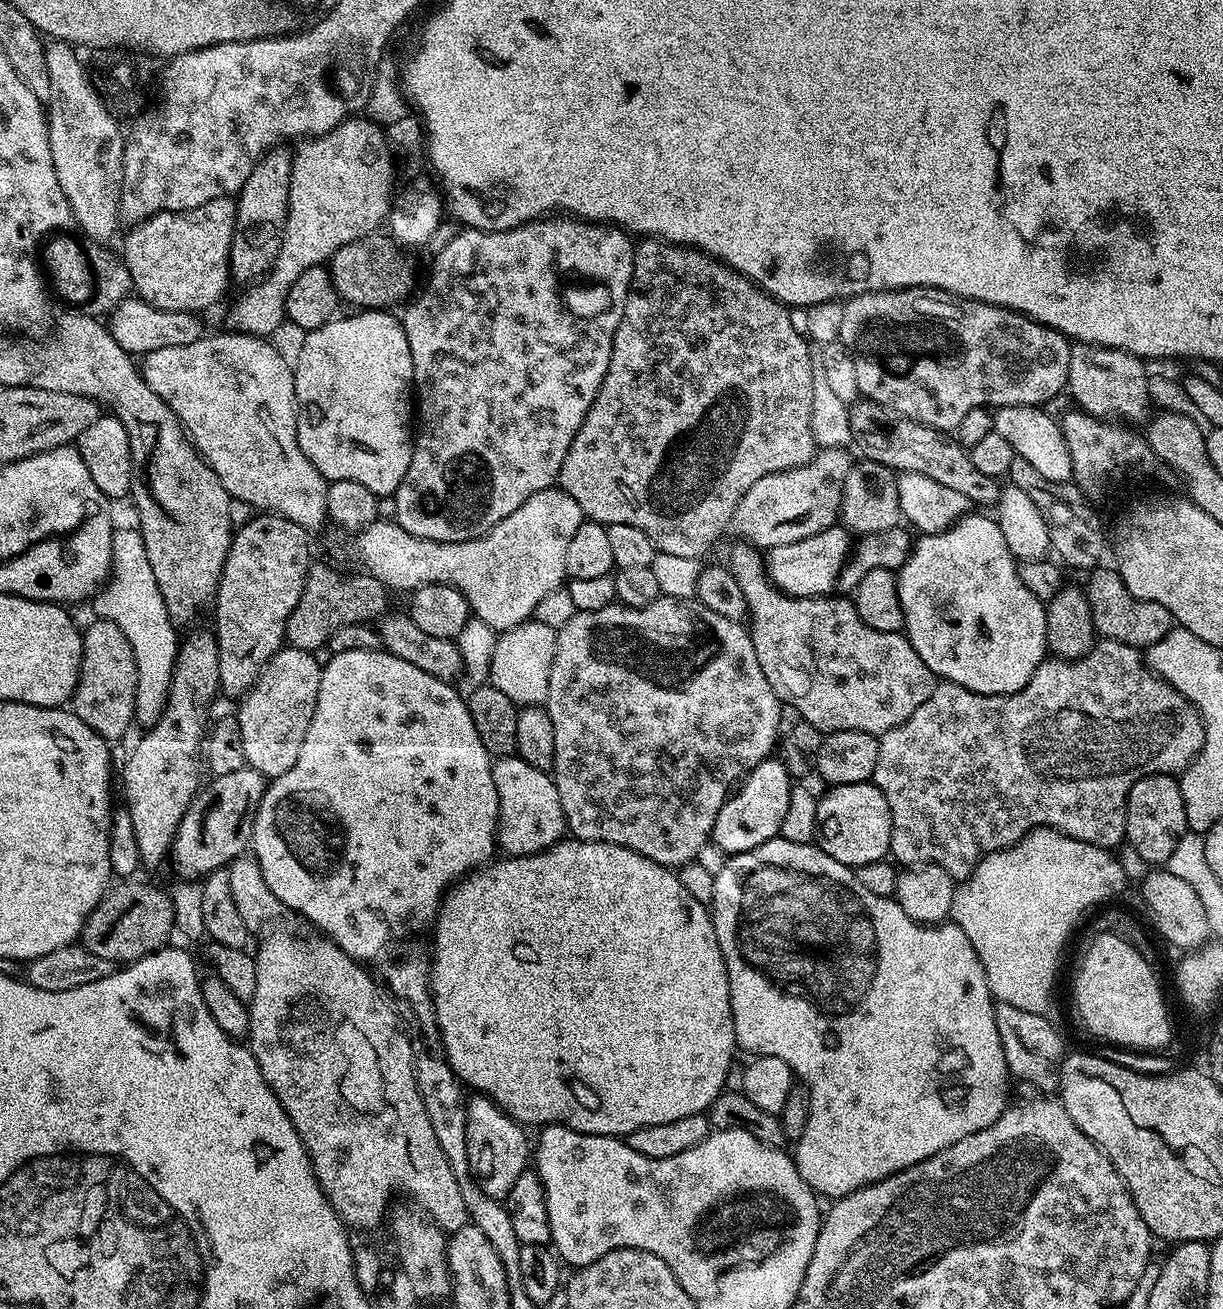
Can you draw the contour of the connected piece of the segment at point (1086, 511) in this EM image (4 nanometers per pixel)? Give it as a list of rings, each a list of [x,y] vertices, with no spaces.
[[[1018,455],[1014,462],[1010,462],[1007,479],[1018,486],[1018,490],[1024,491],[1030,497],[1030,502],[1034,502],[1034,506],[1038,506],[1046,522],[1046,530],[1052,543],[1051,551],[1057,552],[1065,565],[1068,563],[1072,568],[1092,570],[1101,563],[1100,555],[1106,552],[1106,532],[1100,529],[1100,516],[1092,509],[1095,507],[1075,483],[1050,482],[1042,478],[1042,474],[1038,474],[1038,470],[1034,470],[1034,466],[1026,462],[1026,458]]]

